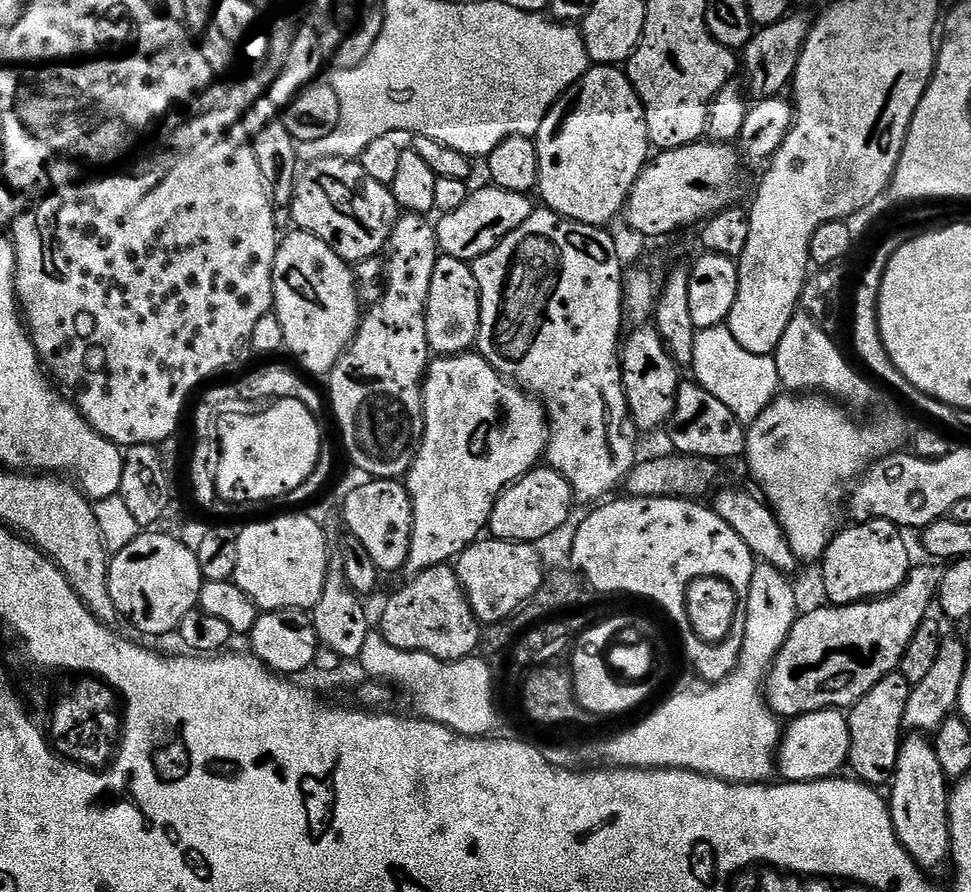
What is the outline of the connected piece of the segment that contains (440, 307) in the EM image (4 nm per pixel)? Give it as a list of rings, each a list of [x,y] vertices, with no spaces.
[[[449,263],[448,273],[437,275],[428,299],[426,330],[428,346],[440,356],[460,356],[477,347],[480,339],[480,280],[471,267]]]

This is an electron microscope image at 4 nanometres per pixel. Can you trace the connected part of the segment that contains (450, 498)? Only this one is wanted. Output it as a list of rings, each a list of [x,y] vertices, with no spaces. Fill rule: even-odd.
[[[475,358],[469,364],[448,372],[445,376],[429,375],[424,381],[424,444],[420,447],[420,456],[416,459],[416,465],[406,477],[406,491],[412,498],[412,552],[408,556],[408,564],[423,570],[433,566],[444,566],[460,553],[467,552],[485,535],[490,521],[498,507],[498,501],[504,493],[509,491],[517,482],[523,481],[524,476],[536,463],[545,459],[548,451],[548,433],[550,425],[545,409],[539,401],[529,398],[525,393],[514,387],[511,383],[500,377],[495,370],[488,365],[483,358]]]

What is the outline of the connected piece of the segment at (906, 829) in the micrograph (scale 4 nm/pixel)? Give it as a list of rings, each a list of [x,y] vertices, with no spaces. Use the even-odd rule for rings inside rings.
[[[908,734],[900,741],[896,769],[890,781],[892,796],[887,797],[888,809],[898,842],[914,858],[921,870],[936,874],[939,868],[948,868],[952,855],[952,835],[948,817],[950,781],[938,763],[935,743],[924,734]]]

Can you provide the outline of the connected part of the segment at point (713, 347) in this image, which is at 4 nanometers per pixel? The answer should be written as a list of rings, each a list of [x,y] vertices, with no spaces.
[[[717,330],[697,335],[694,358],[690,365],[696,371],[695,383],[705,388],[722,406],[726,406],[742,422],[755,422],[768,411],[781,391],[776,361],[772,358],[752,356],[738,346],[731,332]]]

